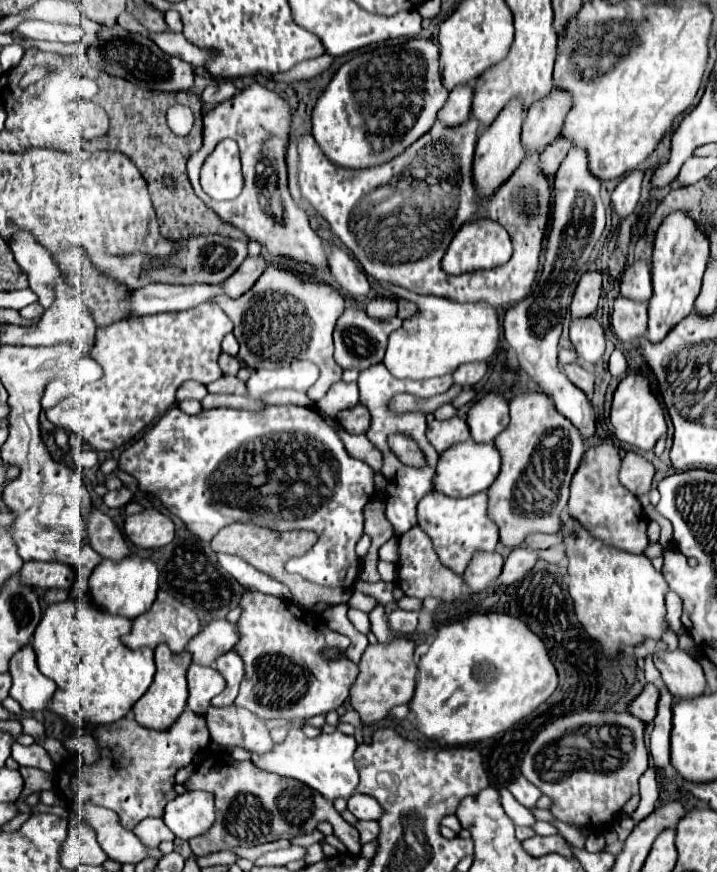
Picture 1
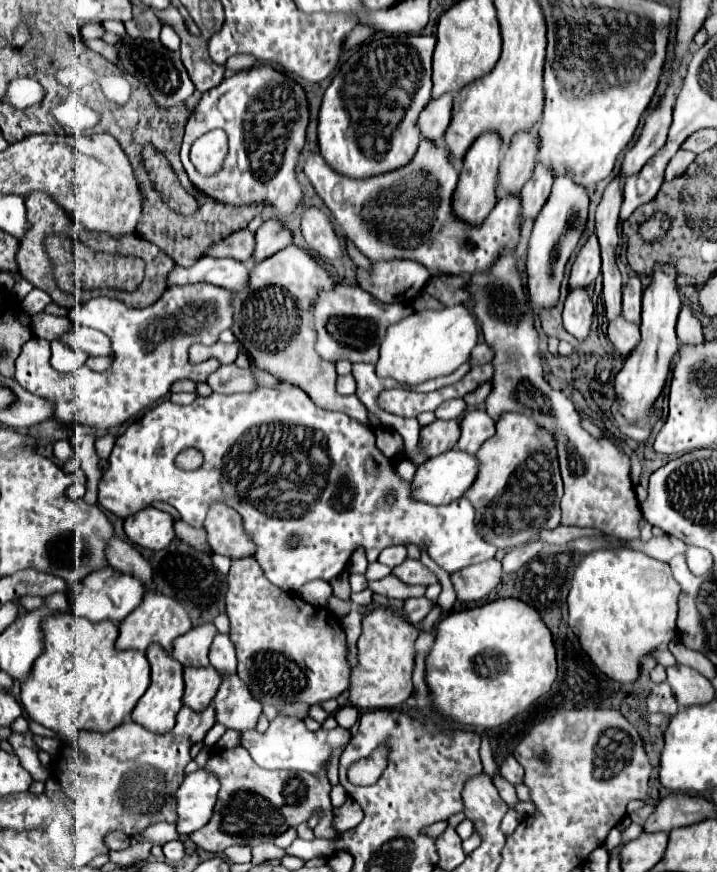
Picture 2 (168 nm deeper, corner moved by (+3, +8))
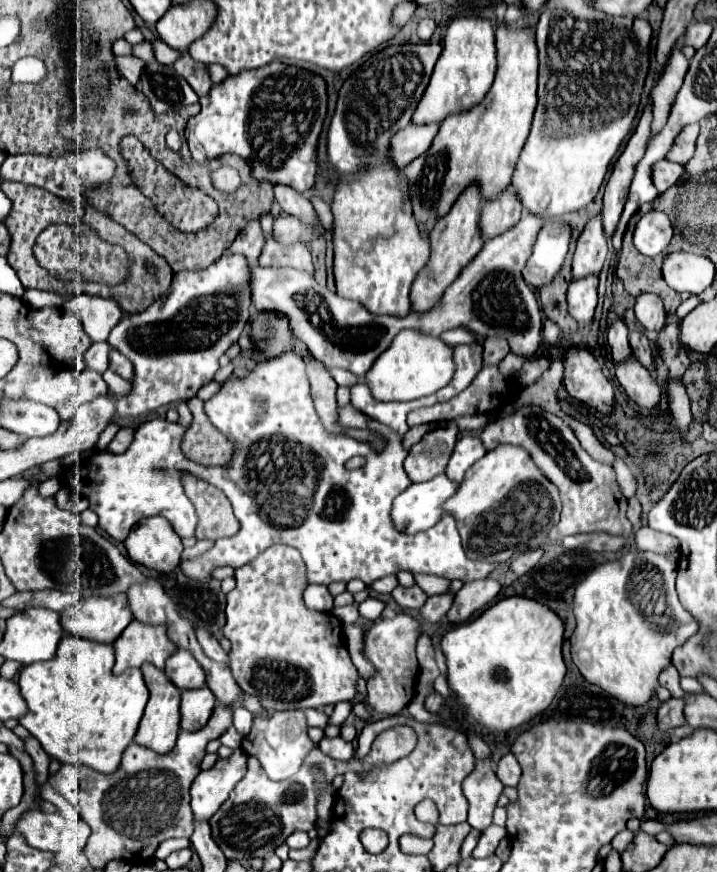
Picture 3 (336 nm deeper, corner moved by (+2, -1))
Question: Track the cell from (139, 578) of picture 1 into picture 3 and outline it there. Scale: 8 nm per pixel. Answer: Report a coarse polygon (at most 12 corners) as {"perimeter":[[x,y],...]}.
{"perimeter":[[124,593],[82,597],[62,627],[114,643],[132,621]]}

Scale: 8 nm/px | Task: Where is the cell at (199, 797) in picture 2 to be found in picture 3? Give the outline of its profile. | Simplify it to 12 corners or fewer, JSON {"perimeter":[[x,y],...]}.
{"perimeter":[[236,749],[190,787],[194,821],[208,821],[244,777],[248,755]]}

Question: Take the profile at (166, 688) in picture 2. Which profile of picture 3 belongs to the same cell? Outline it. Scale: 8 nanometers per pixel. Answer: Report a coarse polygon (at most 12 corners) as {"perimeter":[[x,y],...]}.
{"perimeter":[[142,665],[150,701],[134,741],[168,753],[180,731],[182,691]]}

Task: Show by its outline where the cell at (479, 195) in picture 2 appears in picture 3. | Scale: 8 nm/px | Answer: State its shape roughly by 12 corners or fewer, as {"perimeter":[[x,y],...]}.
{"perimeter":[[478,183],[430,231],[412,309],[432,309],[482,249]]}

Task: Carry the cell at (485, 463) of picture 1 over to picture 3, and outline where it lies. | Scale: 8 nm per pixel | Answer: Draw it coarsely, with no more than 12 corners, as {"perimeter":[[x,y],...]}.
{"perimeter":[[444,473],[412,483],[394,499],[396,529],[434,527],[460,487]]}

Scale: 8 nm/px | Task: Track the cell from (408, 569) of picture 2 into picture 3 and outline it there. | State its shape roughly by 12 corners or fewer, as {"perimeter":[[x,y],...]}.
{"perimeter":[[418,585],[396,587],[392,597],[404,609],[420,609],[428,595]]}

